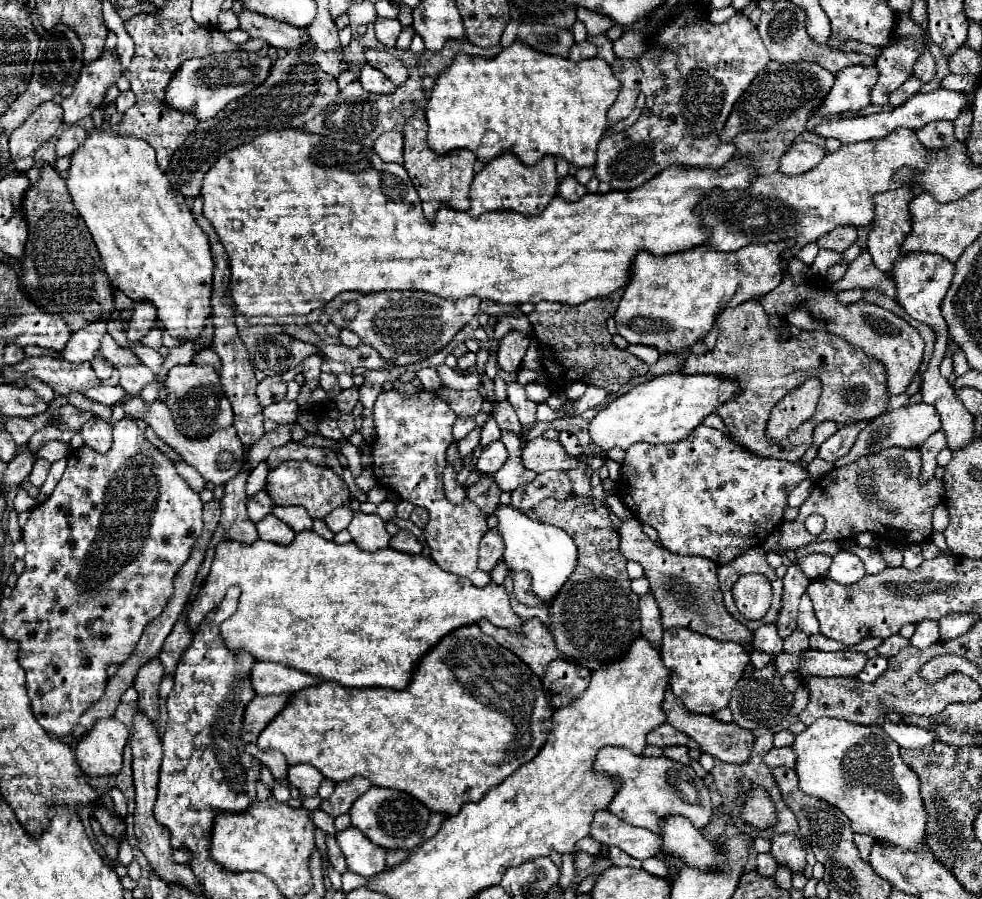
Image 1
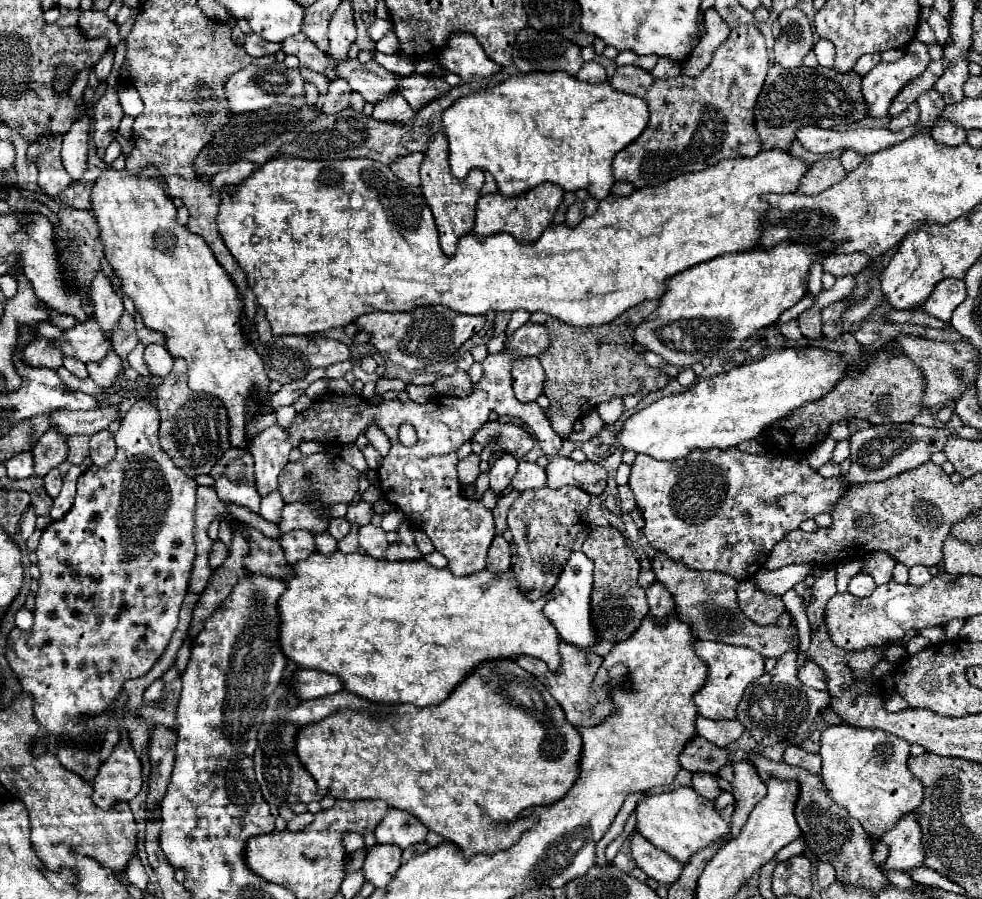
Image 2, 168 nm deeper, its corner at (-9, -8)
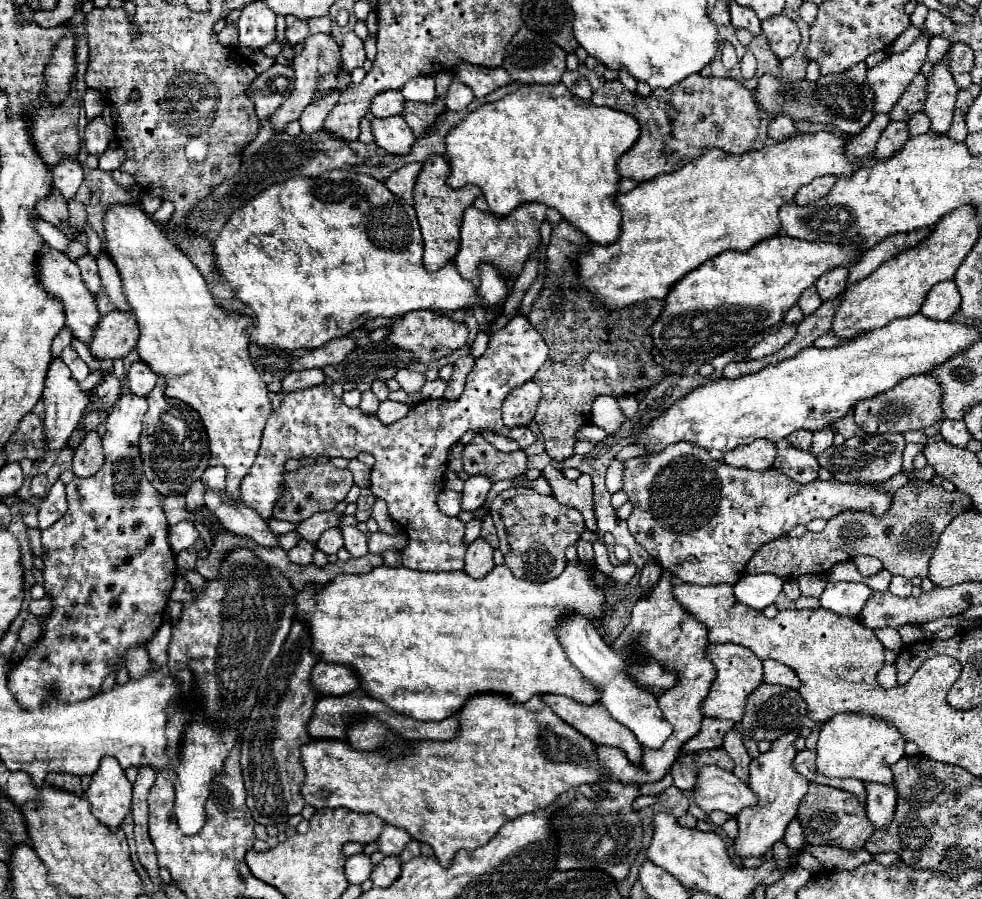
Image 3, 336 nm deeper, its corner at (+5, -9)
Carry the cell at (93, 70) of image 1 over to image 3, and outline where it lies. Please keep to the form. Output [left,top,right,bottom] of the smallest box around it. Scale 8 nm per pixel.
[52,160,84,200]

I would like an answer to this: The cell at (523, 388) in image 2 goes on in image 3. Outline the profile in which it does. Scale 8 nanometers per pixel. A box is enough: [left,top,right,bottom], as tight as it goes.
[502,380,542,428]

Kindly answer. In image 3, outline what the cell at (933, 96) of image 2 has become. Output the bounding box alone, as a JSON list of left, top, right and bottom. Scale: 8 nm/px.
[908,114,930,136]

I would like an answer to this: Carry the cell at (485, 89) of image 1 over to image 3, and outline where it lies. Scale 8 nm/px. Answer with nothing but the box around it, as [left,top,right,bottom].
[448,84,640,244]

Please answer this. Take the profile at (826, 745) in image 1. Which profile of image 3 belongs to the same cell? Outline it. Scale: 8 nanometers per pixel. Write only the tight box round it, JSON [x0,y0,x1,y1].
[816,714,904,784]

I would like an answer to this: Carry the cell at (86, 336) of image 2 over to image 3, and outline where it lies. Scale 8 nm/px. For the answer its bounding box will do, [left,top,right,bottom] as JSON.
[90,310,138,360]

